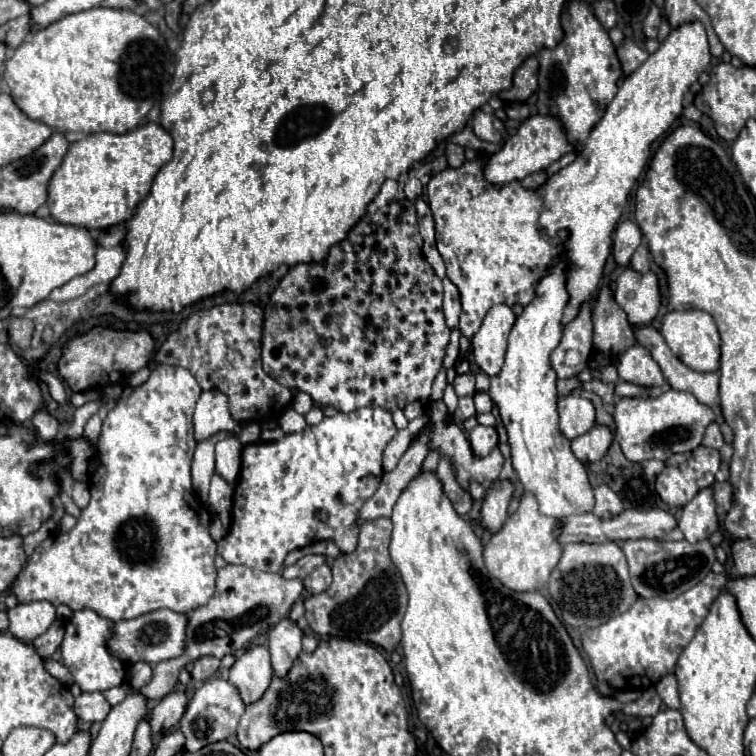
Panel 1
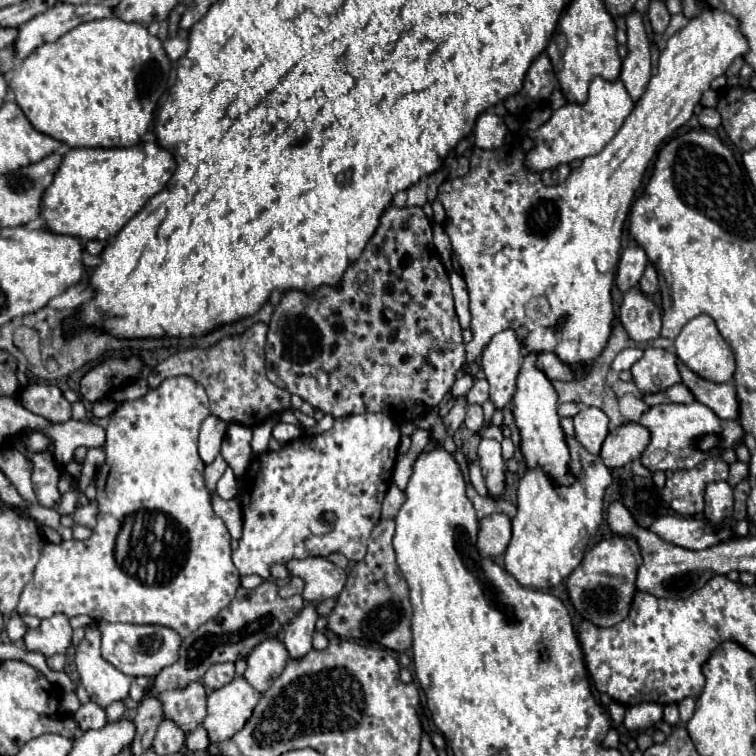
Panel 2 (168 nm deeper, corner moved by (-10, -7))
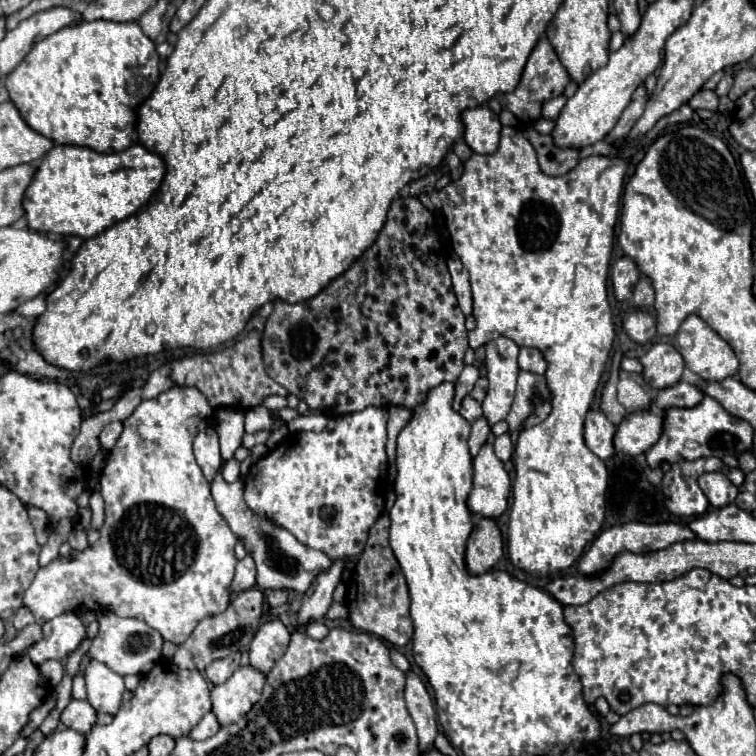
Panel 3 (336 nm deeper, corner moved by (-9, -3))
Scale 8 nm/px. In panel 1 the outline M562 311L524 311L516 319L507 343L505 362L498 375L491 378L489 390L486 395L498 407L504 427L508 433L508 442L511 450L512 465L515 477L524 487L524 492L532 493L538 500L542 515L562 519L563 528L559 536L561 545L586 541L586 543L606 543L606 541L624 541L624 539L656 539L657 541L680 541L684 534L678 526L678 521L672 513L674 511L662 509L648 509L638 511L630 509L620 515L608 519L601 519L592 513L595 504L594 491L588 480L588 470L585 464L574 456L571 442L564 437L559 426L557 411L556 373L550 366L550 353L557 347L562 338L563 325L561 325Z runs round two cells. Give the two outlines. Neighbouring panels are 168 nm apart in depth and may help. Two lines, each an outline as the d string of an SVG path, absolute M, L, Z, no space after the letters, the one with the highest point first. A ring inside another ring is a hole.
M524 311L516 319L507 343L505 362L498 375L491 378L486 395L498 407L504 427L508 433L512 465L515 477L524 487L524 492L532 493L538 500L542 515L569 517L581 513L592 512L595 504L594 491L588 480L585 464L574 456L571 442L564 437L559 426L557 411L556 373L550 366L550 353L557 347L562 338L562 311Z
M662 507L662 509L648 509L648 511L638 511L630 509L623 511L620 515L608 519L601 519L592 512L570 515L562 519L563 528L559 536L561 545L566 543L576 543L576 541L586 541L586 543L606 543L606 541L624 541L624 539L656 539L657 541L680 541L684 539L684 534L678 526L678 521L674 511Z

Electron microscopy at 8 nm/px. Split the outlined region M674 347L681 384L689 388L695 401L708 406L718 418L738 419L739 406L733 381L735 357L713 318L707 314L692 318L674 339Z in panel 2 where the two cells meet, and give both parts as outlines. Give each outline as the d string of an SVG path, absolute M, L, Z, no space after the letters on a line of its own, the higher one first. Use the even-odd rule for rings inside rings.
M701 314L692 318L682 327L681 332L674 339L674 353L677 359L684 362L692 372L710 380L710 382L731 382L735 371L735 357L732 348L720 334L713 318Z
M679 359L676 366L681 376L681 384L689 388L695 401L708 406L718 418L738 419L739 406L734 381L717 383L704 380Z

